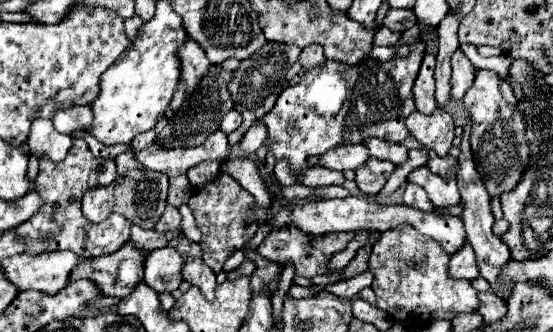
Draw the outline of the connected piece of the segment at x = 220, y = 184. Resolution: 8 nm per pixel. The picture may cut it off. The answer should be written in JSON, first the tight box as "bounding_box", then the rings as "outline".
{"bounding_box":[188,174,258,274],"outline":[[[228,174],[216,176],[216,180],[212,180],[212,184],[208,184],[208,188],[204,192],[196,192],[196,190],[192,192],[188,206],[194,214],[196,226],[202,232],[200,246],[204,250],[204,262],[212,268],[214,274],[222,272],[222,264],[228,260],[228,256],[232,252],[240,250],[258,230],[258,224],[248,224],[248,220],[244,220],[244,212],[248,212],[248,208],[252,208],[252,204],[254,204],[254,196],[250,192],[246,192]]]}

